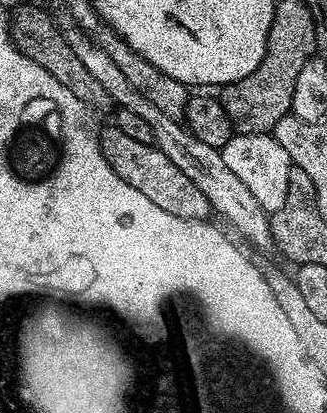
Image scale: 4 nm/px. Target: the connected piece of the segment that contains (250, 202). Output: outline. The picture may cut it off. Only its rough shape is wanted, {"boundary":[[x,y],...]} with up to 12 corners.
{"boundary":[[76,25],[58,30],[88,73],[152,128],[154,145],[256,249],[270,215],[221,149],[160,112]]}

